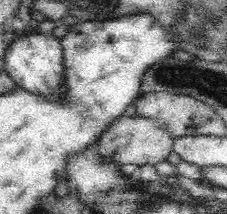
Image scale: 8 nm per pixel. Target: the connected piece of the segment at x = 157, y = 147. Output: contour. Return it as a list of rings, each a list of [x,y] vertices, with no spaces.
[[[123,116],[119,118],[119,121],[115,121],[111,127],[107,128],[107,131],[103,133],[96,143],[96,149],[98,149],[98,156],[102,157],[102,161],[110,162],[113,165],[154,166],[156,163],[165,161],[167,155],[171,153],[173,140],[167,130],[154,118]]]

